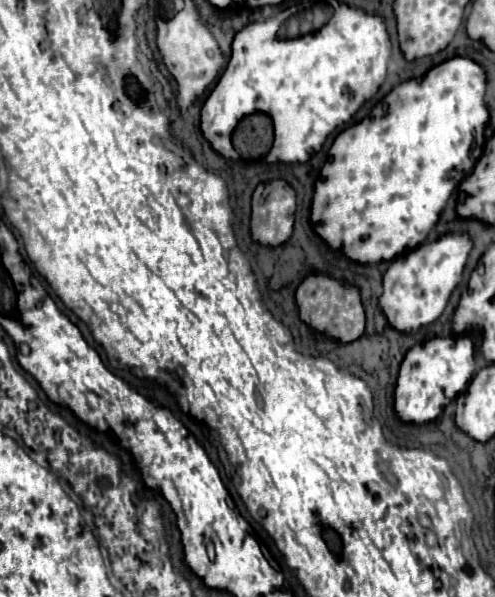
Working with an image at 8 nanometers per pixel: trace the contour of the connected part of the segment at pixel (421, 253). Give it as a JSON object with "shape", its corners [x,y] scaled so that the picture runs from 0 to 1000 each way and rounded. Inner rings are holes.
{"shape":[[[903,392],[794,436],[774,459],[774,492],[766,496],[766,513],[786,546],[806,556],[834,556],[875,543],[895,526],[915,482],[931,469],[947,419],[952,402],[943,392]]]}

